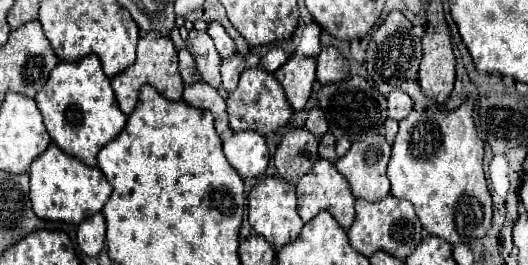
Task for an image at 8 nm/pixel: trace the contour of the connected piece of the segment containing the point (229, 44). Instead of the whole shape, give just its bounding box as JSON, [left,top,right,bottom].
[208,22,236,58]

